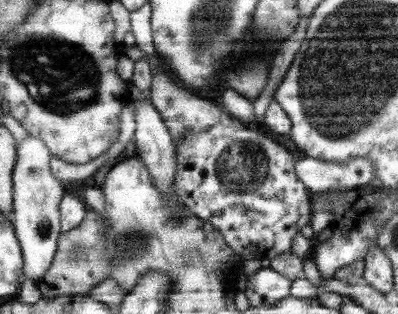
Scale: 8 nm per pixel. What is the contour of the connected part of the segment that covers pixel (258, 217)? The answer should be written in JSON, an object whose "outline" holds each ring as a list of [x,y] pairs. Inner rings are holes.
{"outline":[[[241,123],[230,126],[215,124],[203,133],[192,133],[185,139],[175,141],[178,153],[178,168],[174,188],[184,201],[188,211],[207,221],[223,237],[235,254],[243,259],[259,259],[269,263],[277,257],[292,251],[295,237],[312,220],[313,194],[296,173],[296,160],[279,143],[271,140],[269,133],[261,129],[241,127]]]}

